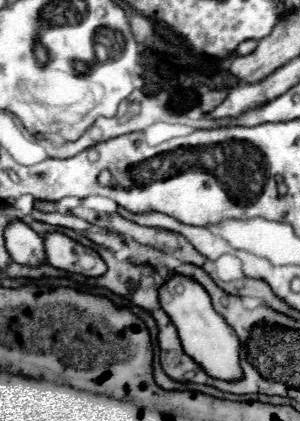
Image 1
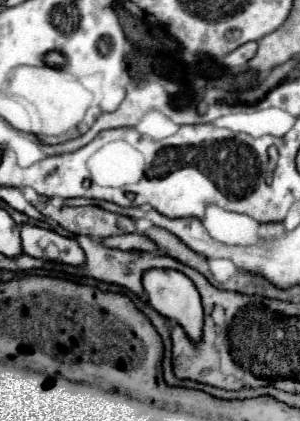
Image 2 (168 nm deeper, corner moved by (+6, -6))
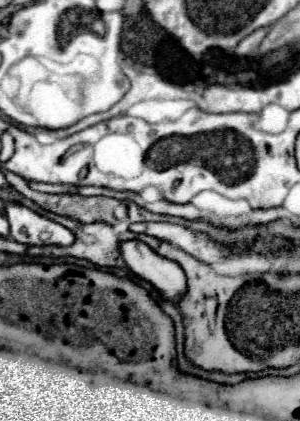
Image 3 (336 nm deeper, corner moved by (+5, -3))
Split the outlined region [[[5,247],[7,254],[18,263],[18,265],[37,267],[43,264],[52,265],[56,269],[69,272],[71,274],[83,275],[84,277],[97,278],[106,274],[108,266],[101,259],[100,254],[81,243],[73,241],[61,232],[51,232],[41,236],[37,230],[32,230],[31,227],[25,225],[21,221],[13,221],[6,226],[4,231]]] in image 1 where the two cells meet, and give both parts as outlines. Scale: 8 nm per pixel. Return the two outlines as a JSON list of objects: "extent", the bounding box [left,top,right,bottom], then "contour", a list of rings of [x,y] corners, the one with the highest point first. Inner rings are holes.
[{"extent":[4,221,46,267],"contour":[[[13,221],[4,231],[7,254],[18,265],[37,267],[46,262],[43,236],[21,221]]]},{"extent":[43,232,108,278],"contour":[[[61,232],[47,233],[43,239],[46,262],[52,267],[89,278],[106,274],[108,266],[95,249],[82,246]]]}]

